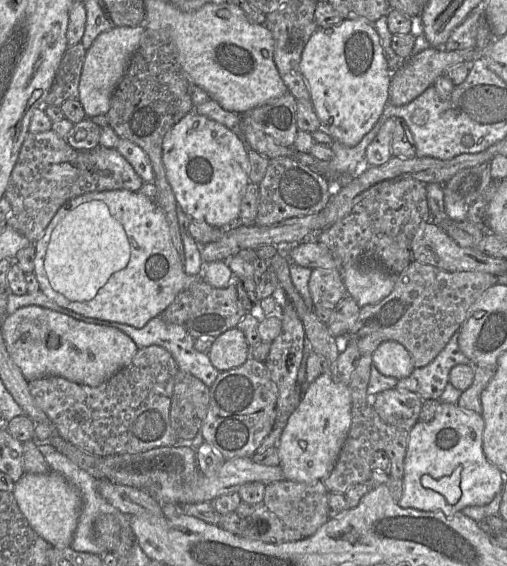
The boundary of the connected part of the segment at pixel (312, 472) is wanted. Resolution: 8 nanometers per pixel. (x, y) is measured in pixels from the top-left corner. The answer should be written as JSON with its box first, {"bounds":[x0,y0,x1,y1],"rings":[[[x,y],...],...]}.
{"bounds":[278,374,351,484],"rings":[[[322,374],[307,386],[278,444],[285,480],[311,484],[330,475],[350,430],[351,402],[349,386],[335,382],[331,375]]]}

